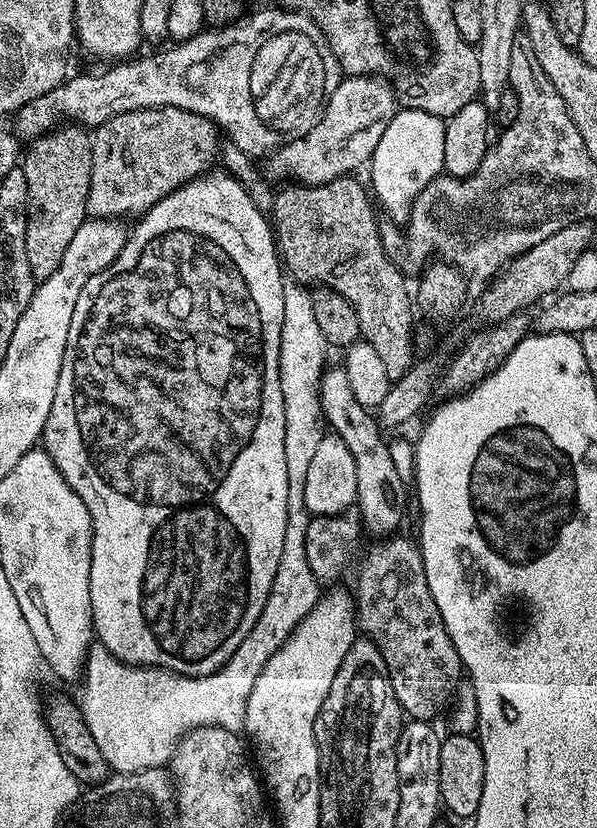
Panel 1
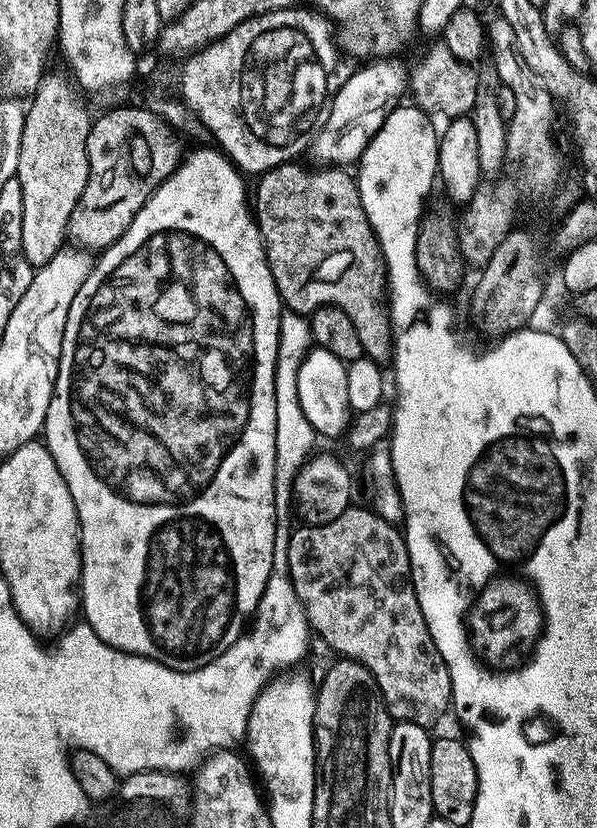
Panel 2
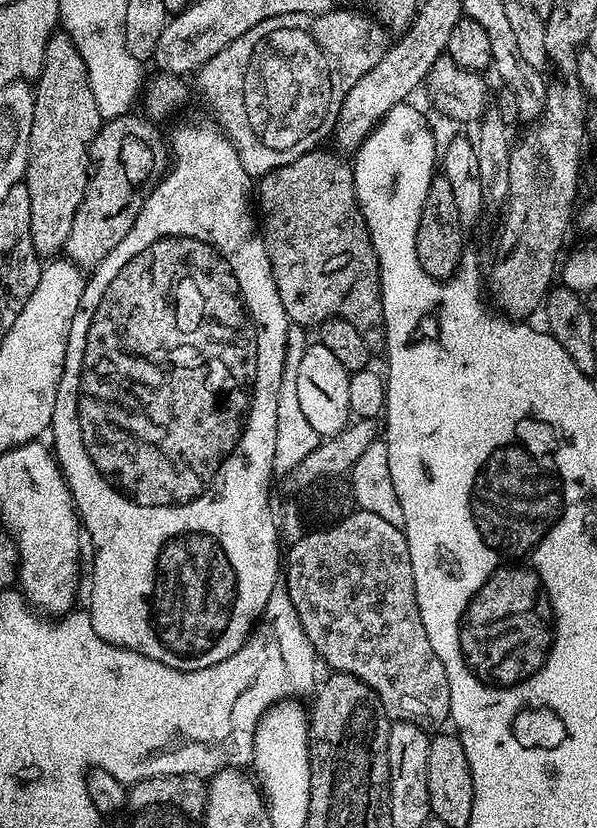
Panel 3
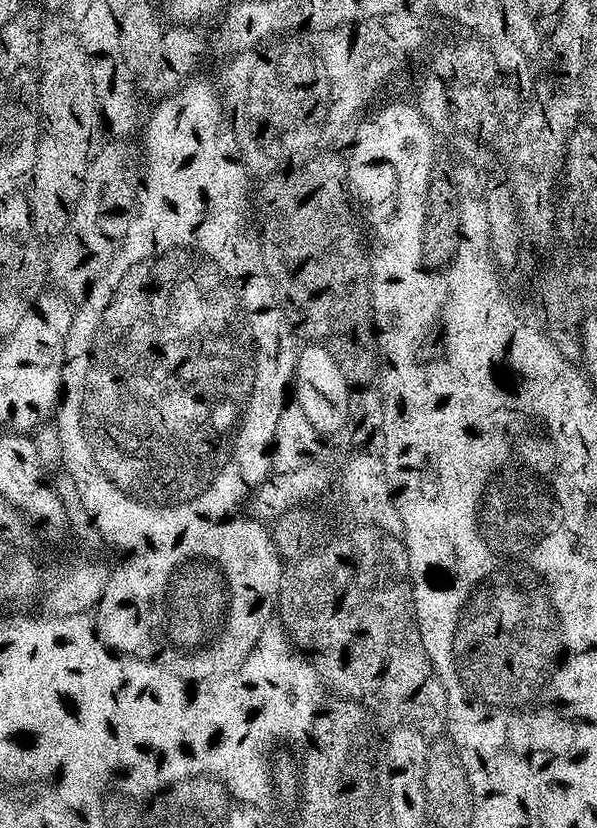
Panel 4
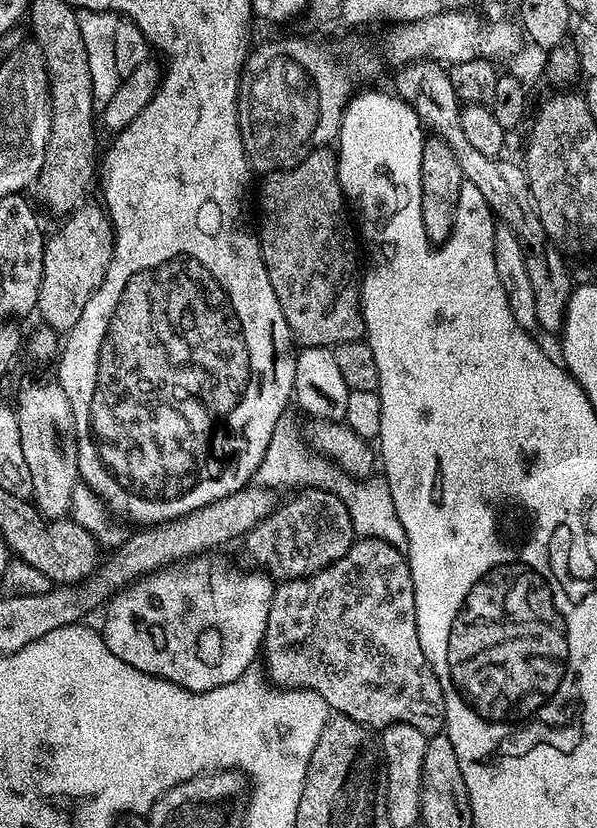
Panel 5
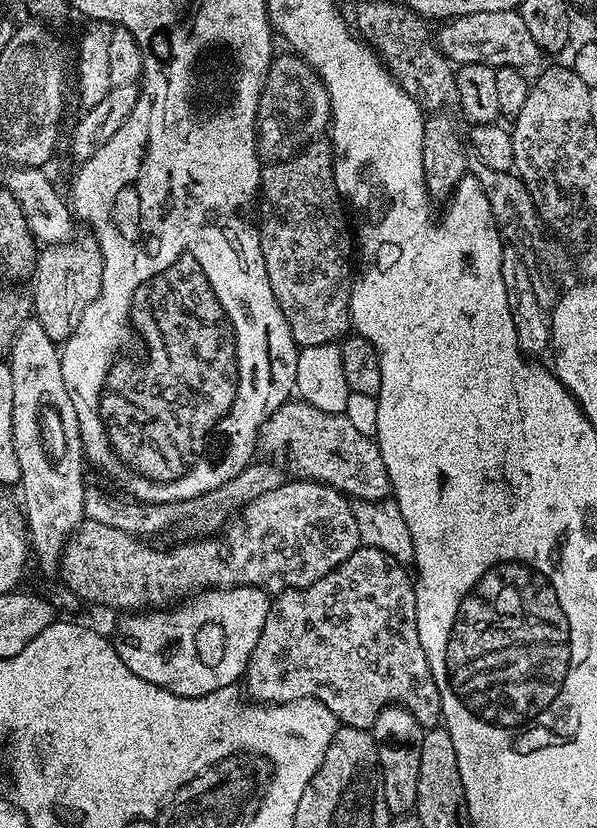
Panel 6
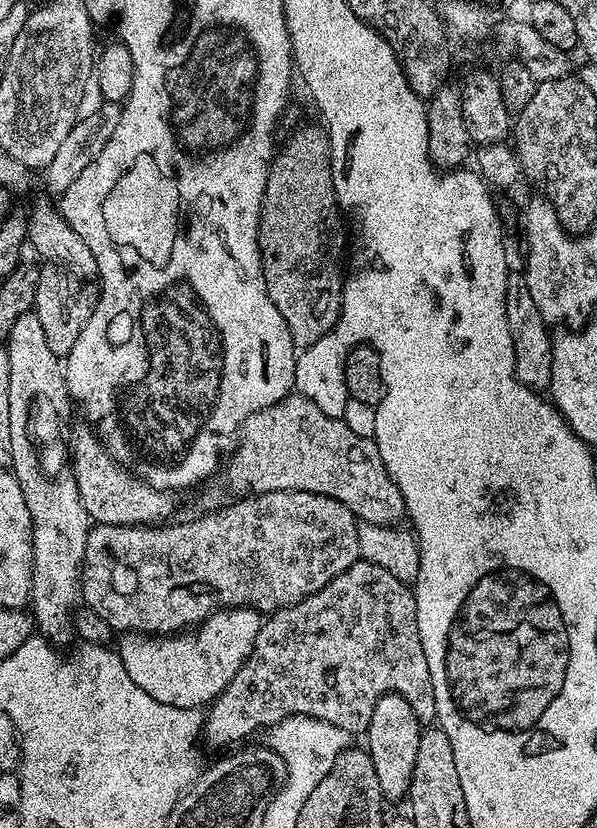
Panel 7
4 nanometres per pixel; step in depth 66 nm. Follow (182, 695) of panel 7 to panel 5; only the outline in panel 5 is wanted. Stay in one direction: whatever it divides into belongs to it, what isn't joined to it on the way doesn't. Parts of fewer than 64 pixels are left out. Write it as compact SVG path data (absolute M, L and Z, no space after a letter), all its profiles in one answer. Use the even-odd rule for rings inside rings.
M188 558L179 566L149 572L117 592L103 609L102 635L108 649L122 658L122 662L192 692L209 692L211 688L234 682L257 663L270 614L274 580L263 570L239 572L224 560L200 559L204 558Z

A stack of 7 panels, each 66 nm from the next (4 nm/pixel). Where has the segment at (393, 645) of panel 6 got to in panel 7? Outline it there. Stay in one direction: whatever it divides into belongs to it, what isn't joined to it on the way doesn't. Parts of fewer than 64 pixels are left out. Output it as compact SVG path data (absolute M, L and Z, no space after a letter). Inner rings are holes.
M359 559L355 564L349 566L345 572L338 574L338 578L334 578L326 586L322 586L322 590L318 590L313 596L308 596L302 602L292 604L288 608L279 608L261 623L258 638L254 638L254 646L250 650L246 662L207 709L202 740L205 745L208 743L212 748L228 750L244 742L239 742L239 740L254 735L259 728L264 728L263 730L271 729L272 725L291 716L313 716L316 720L338 726L343 732L364 734L367 733L370 726L370 714L374 714L374 706L378 702L378 698L382 698L391 692L396 692L402 698L406 698L406 702L410 702L410 710L414 710L414 714L419 718L421 725L432 726L436 724L434 686L430 682L430 666L426 666L426 654L422 650L422 638L418 634L418 610L416 609L413 589L398 578L394 578L394 574L390 574L388 570L382 570L382 566L374 566L370 562Z

